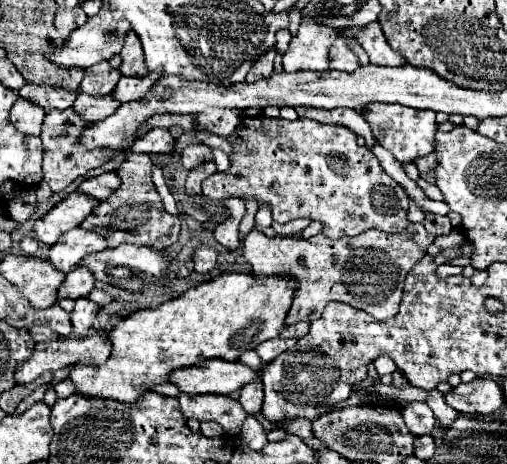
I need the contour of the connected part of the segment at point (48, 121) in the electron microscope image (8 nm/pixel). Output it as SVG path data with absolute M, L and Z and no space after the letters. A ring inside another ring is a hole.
M64 109L64 111L50 111L44 117L42 123L42 141L46 147L44 153L44 181L50 185L50 189L54 193L60 193L62 189L66 189L70 183L74 183L78 177L84 177L90 169L102 167L106 161L116 159L118 151L84 151L84 147L80 147L80 131L84 131L84 127L92 127L92 123L80 119L80 115L76 115L76 111Z

